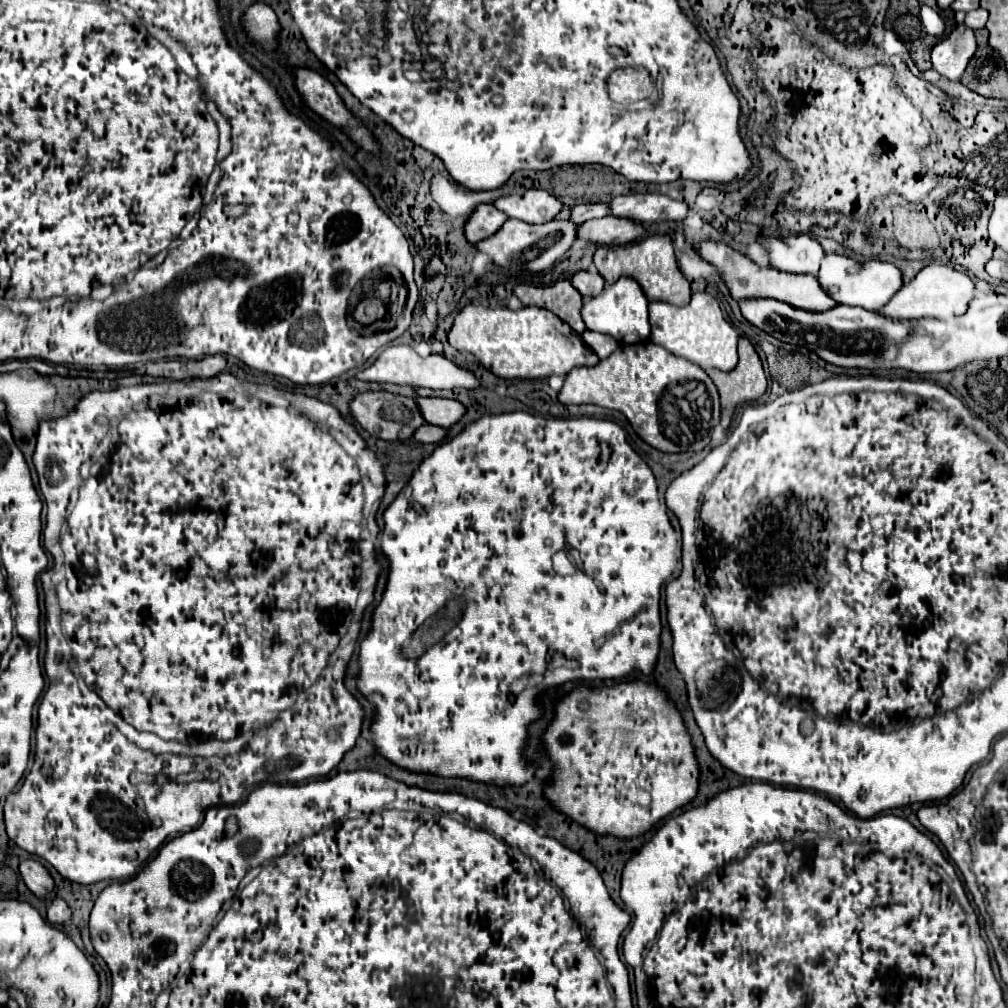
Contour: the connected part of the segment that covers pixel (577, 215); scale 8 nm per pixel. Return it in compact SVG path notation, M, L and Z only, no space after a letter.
M578 204L570 212L570 220L574 224L582 224L592 218L602 218L608 214L608 204Z

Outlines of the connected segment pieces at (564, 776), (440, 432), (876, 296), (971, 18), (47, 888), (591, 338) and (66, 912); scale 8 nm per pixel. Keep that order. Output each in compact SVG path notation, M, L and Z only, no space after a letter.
M622 682L604 690L576 688L556 704L556 716L544 734L544 750L550 754L556 778L546 786L546 798L572 820L596 834L632 838L648 832L654 822L684 806L698 790L698 762L692 740L680 712L668 696L646 682Z
M426 424L426 426L420 426L420 430L416 430L416 434L414 434L412 438L418 440L418 442L432 442L432 444L438 444L444 436L446 436L446 428Z
M826 254L818 280L822 284L822 288L838 302L838 304L846 304L846 306L860 306L864 310L876 312L880 310L884 304L890 302L890 298L900 290L902 282L902 272L900 268L896 268L890 262L880 262L880 260L872 260L866 264L858 264L852 258L840 256L840 254Z
M976 8L966 14L966 26L970 26L972 30L982 28L986 24L986 20L988 20L988 12L984 8Z
M32 858L22 860L20 862L20 876L26 882L26 886L30 888L30 892L38 898L46 896L54 888L54 880L52 880L50 872L38 860L32 860Z
M586 330L586 334L582 334L582 340L598 354L598 358L606 358L608 354L612 354L620 346L612 336L592 332L592 330Z
M54 898L48 906L48 920L52 924L62 924L70 918L70 908L62 898Z

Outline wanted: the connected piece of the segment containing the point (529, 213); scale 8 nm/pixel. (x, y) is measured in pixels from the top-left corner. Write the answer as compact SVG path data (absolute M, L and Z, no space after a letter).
M530 188L522 196L504 196L494 202L498 210L508 214L508 218L516 218L528 224L544 224L556 218L562 210L562 202L556 200L546 190Z

